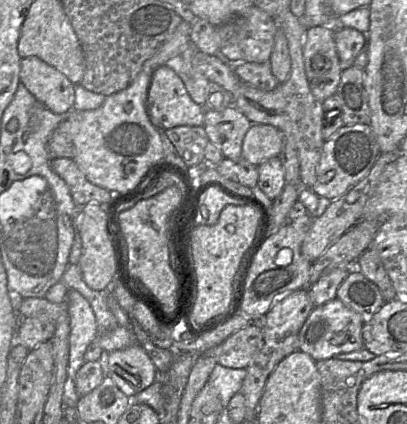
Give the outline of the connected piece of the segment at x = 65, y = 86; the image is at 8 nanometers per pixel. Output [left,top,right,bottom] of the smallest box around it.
[20,56,74,114]

